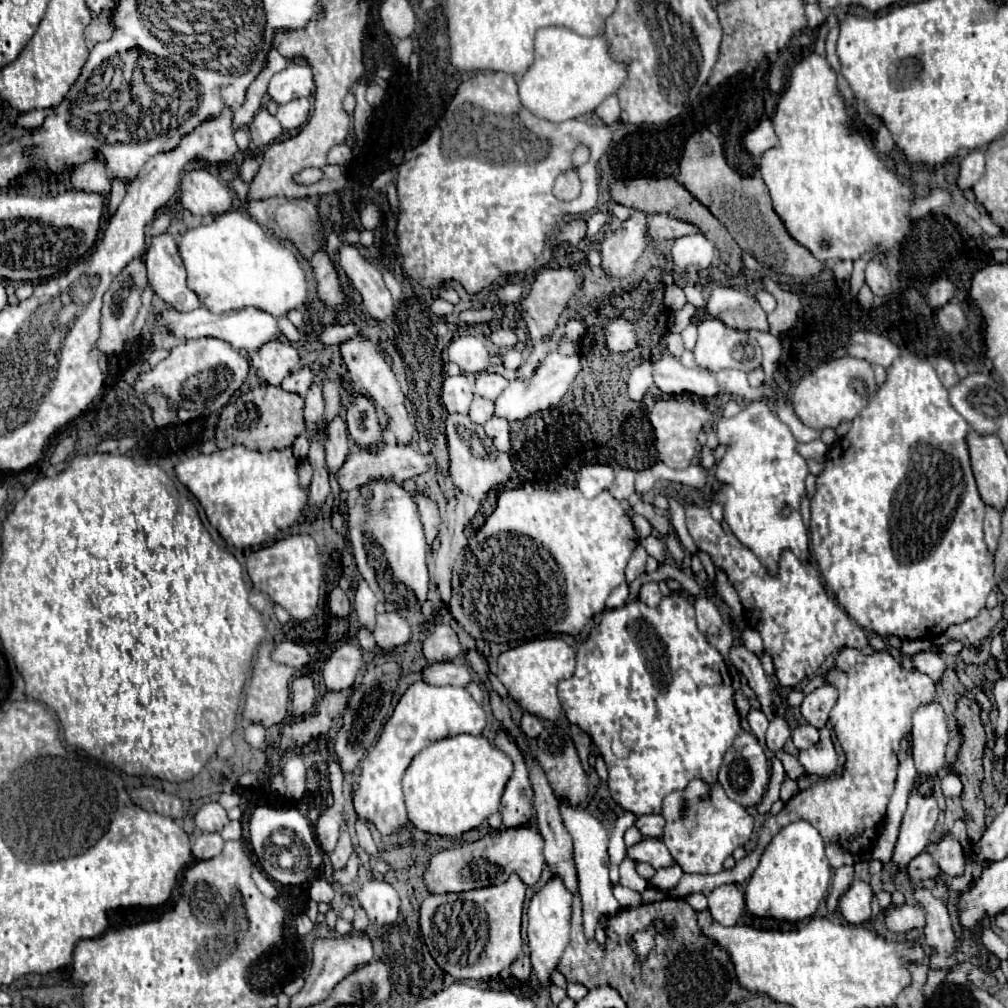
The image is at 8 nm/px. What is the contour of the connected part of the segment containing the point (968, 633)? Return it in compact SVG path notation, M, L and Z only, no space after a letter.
M994 607L990 611L982 609L976 619L948 627L946 635L954 641L962 641L964 645L972 645L978 649L982 645L982 641L990 635L994 625L1000 621L1000 611L1002 611L1000 607Z

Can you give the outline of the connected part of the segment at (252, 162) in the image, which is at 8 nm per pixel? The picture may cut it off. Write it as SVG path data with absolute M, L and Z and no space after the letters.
M246 159L246 161L240 165L240 169L238 169L240 179L244 179L244 181L252 181L254 175L256 175L256 171L258 171L258 165L260 165L258 159Z

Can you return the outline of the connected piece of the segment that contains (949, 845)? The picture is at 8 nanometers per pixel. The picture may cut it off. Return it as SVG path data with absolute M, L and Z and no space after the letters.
M952 835L942 839L938 845L930 845L926 851L938 861L942 873L954 877L964 871L964 851L962 845L952 839Z

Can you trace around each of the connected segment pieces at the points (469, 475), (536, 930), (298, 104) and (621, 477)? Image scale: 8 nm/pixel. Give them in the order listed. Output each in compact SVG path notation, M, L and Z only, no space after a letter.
M450 415L446 419L446 437L450 447L450 477L454 485L472 499L482 501L490 489L504 485L514 475L510 455L500 453L484 433L484 427L472 423L468 415Z
M552 877L530 901L528 907L528 945L530 945L530 957L532 957L532 975L530 984L537 989L539 985L550 981L550 973L556 969L556 963L560 961L568 939L570 939L570 905L572 895L562 885L558 877Z
M294 99L282 107L278 107L276 119L282 123L286 131L302 127L310 117L310 101L308 99Z
M620 469L616 473L616 479L608 489L616 501L624 501L634 493L634 475L636 473L632 469Z

